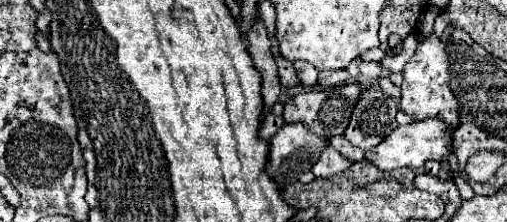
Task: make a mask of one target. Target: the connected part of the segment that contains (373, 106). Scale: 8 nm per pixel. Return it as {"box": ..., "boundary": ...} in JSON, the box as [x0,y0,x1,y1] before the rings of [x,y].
{"box":[344,89,398,149],"boundary":[[[362,89],[344,137],[360,149],[376,147],[394,127],[398,105],[380,89]]]}

